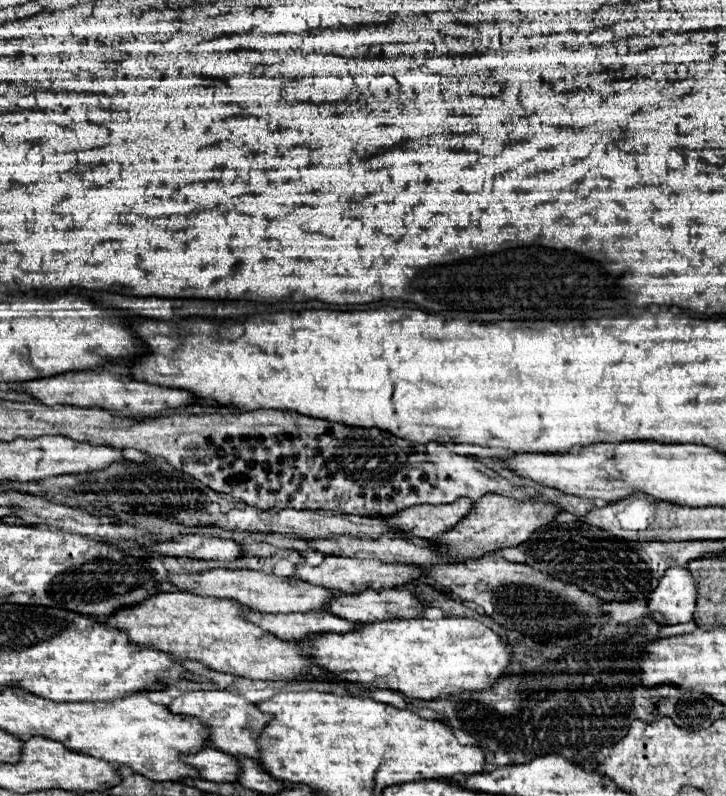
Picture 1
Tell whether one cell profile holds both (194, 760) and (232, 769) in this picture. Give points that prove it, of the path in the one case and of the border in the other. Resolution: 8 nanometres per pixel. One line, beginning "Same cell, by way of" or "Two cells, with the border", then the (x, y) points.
Same cell, by way of (229, 761)

